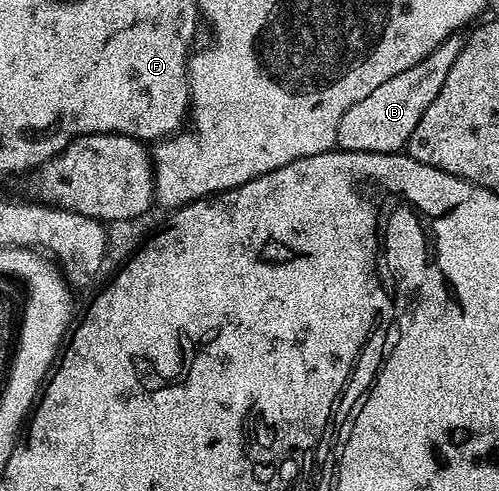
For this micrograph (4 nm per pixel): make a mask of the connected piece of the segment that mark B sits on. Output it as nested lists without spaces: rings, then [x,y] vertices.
[[[462,33],[449,35],[442,44],[433,48],[433,52],[429,52],[429,56],[425,56],[425,60],[413,64],[413,68],[405,68],[405,72],[397,72],[397,76],[385,80],[385,84],[373,88],[365,100],[357,100],[357,104],[341,116],[341,124],[337,124],[336,147],[349,152],[400,153],[409,136],[413,136],[413,128],[417,128],[421,116],[425,116],[429,104],[437,100],[437,92],[441,92],[449,68],[453,68],[457,56],[461,56],[464,41]]]

